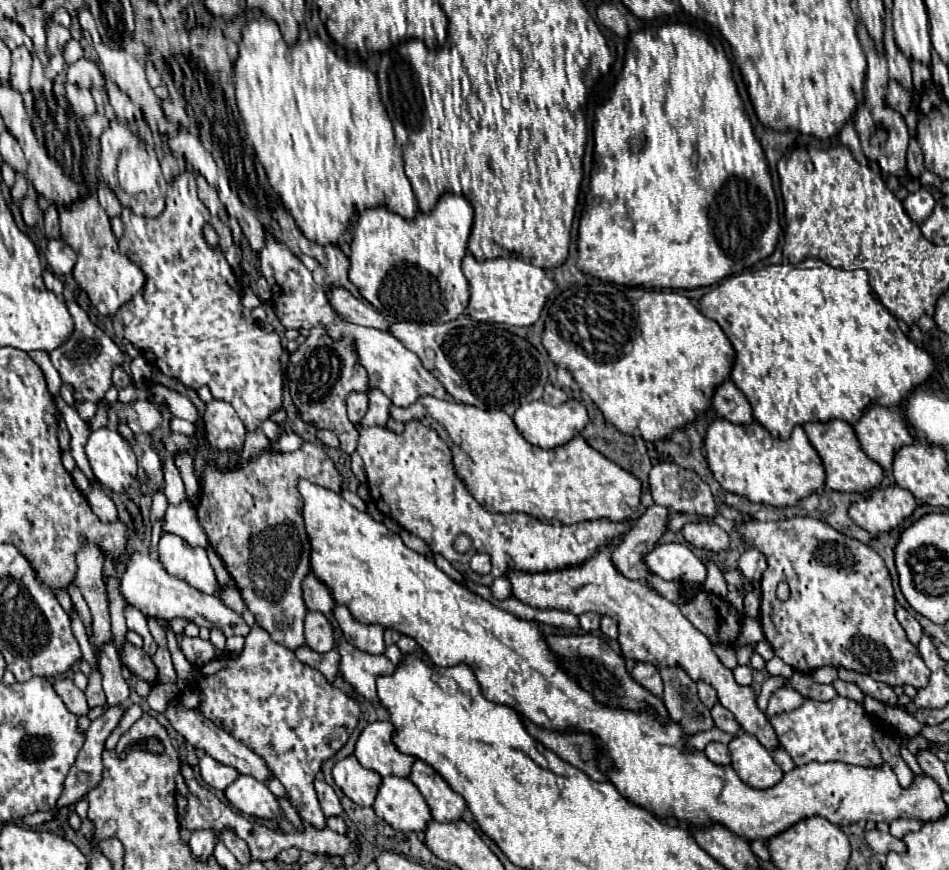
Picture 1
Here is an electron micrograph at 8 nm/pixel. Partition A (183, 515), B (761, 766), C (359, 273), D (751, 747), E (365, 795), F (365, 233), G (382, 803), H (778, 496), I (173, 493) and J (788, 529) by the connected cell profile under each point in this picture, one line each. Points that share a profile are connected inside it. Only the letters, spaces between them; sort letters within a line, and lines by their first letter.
A
B D
C F
E
G
H
I
J

